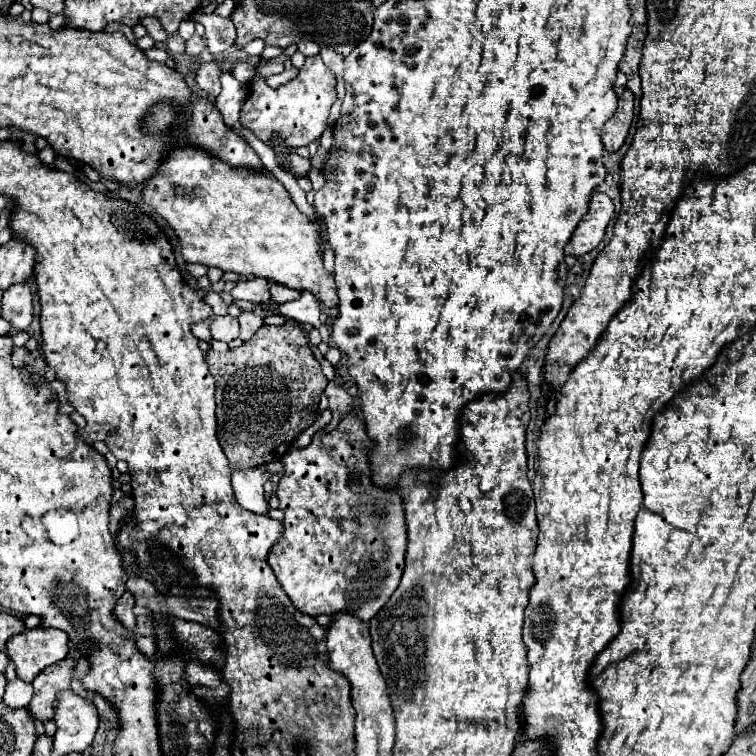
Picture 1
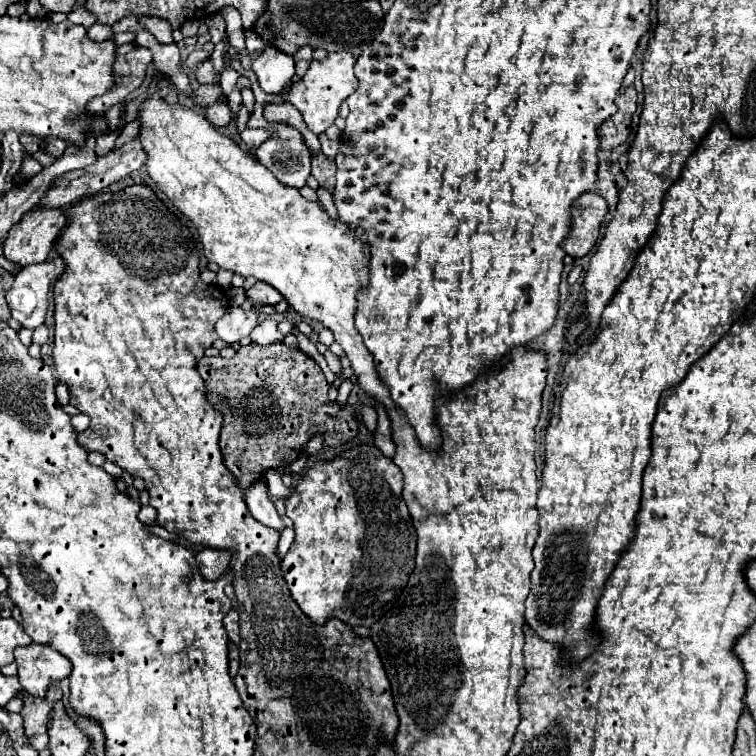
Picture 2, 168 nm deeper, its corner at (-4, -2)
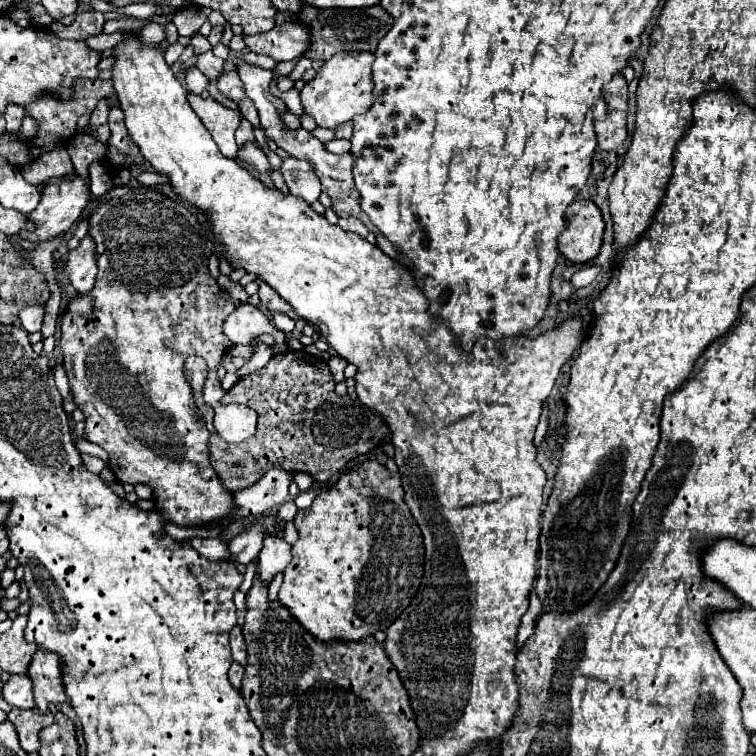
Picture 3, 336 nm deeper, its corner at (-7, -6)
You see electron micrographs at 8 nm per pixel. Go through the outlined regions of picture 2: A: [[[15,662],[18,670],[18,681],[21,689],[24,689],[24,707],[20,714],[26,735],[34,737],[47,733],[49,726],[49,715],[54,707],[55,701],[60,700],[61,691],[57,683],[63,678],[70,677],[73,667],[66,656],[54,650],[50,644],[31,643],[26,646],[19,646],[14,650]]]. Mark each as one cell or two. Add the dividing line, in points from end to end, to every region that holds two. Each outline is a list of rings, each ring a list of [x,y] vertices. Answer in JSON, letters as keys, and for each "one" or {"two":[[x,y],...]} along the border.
{"A":{"two":[[56,683],[53,682],[42,696],[25,693]]}}

